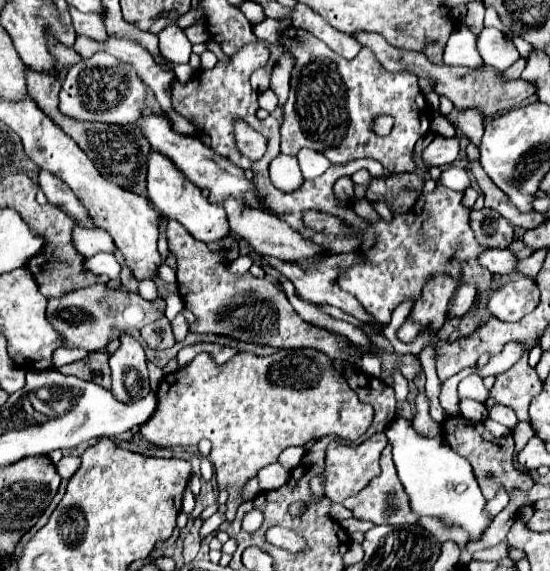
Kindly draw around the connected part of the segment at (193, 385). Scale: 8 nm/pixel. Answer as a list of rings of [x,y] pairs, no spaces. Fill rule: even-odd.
[[[279,349],[279,351],[275,351],[273,355],[267,355],[267,357],[259,357],[259,355],[241,351],[241,353],[237,353],[233,359],[229,359],[229,361],[223,363],[223,365],[217,365],[209,353],[199,353],[189,365],[185,365],[185,367],[181,367],[181,369],[177,369],[177,371],[165,375],[165,377],[161,379],[159,389],[157,389],[157,409],[155,409],[155,417],[151,417],[151,421],[147,421],[147,423],[143,423],[143,425],[139,427],[139,435],[141,435],[145,441],[149,441],[149,443],[153,443],[153,445],[157,445],[157,447],[197,447],[197,443],[199,443],[201,439],[209,439],[211,445],[213,445],[213,447],[211,447],[211,463],[213,463],[213,467],[215,467],[217,485],[229,489],[225,519],[227,519],[227,523],[231,523],[231,521],[235,519],[237,507],[243,503],[243,499],[241,499],[241,495],[239,495],[239,489],[243,487],[243,483],[245,483],[247,479],[255,477],[255,473],[257,473],[259,469],[263,469],[265,465],[275,463],[277,457],[279,457],[279,453],[281,453],[285,447],[291,447],[291,445],[305,445],[305,443],[313,441],[315,437],[323,437],[323,435],[335,435],[335,437],[339,437],[339,439],[343,439],[343,441],[355,441],[357,437],[361,437],[361,435],[367,431],[367,427],[371,425],[371,419],[373,419],[373,407],[359,401],[357,393],[347,385],[345,377],[343,377],[341,373],[335,371],[331,359],[329,359],[325,353],[321,353],[321,351],[315,351],[315,349]]]

